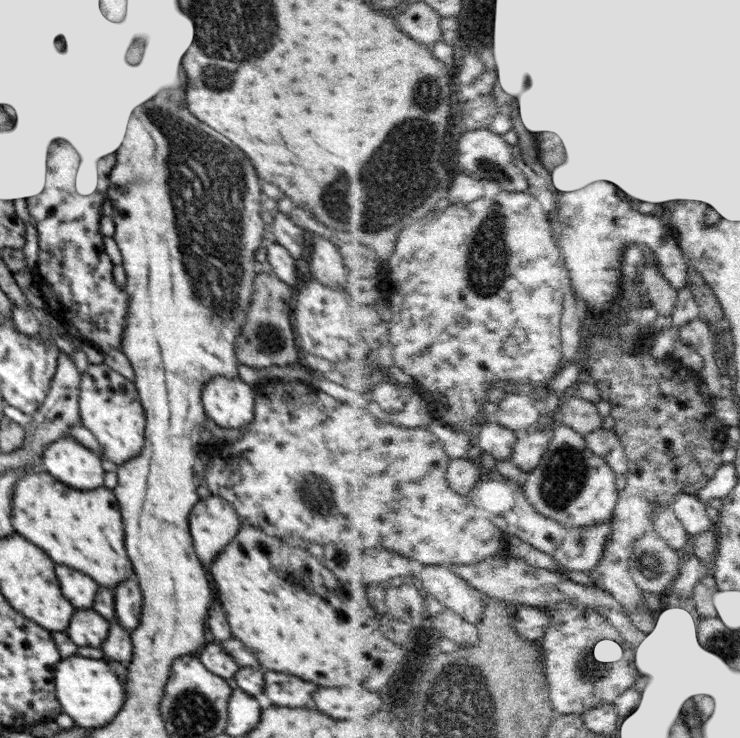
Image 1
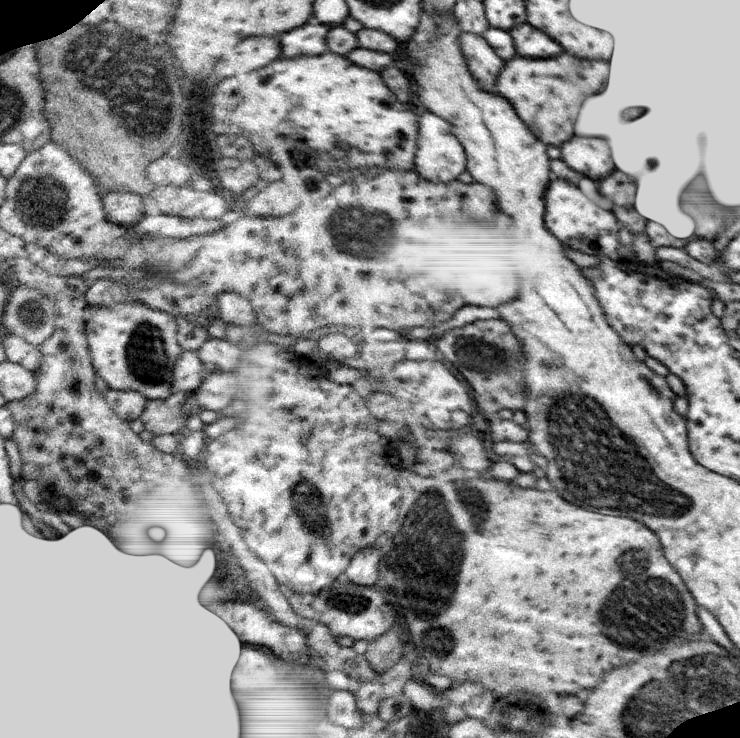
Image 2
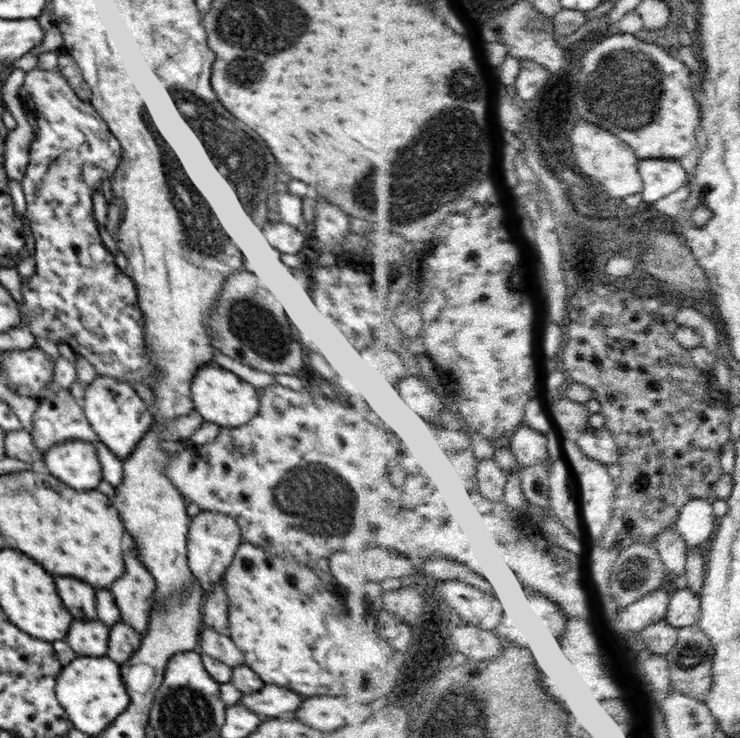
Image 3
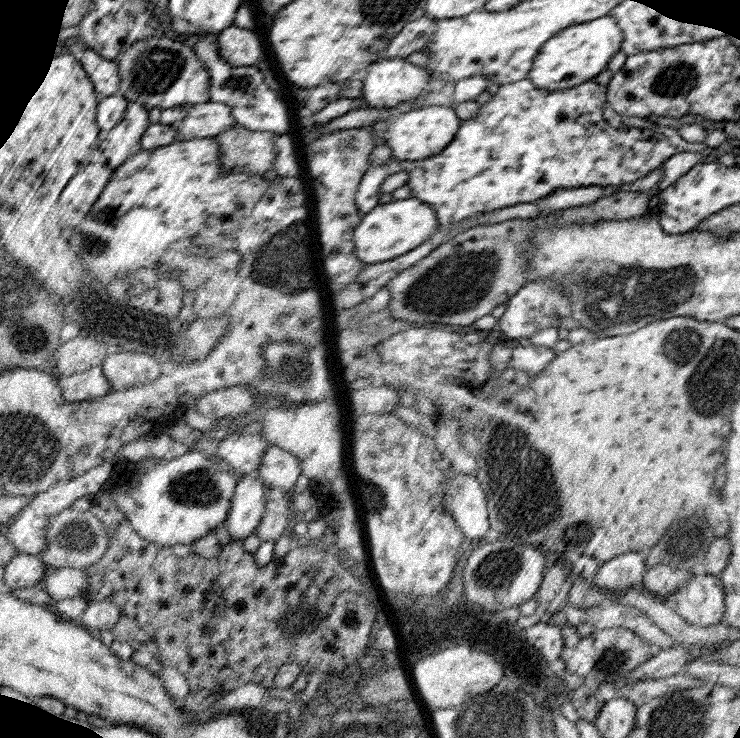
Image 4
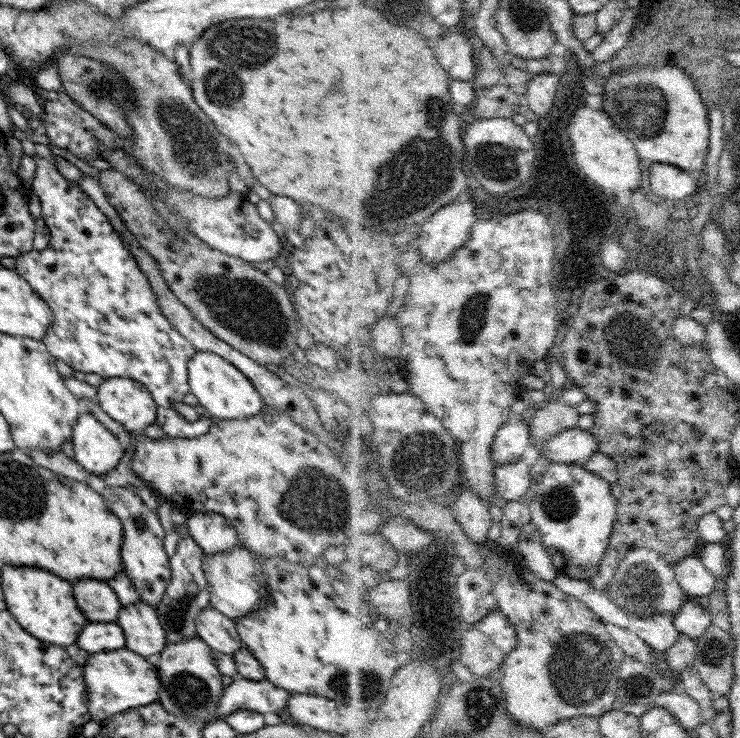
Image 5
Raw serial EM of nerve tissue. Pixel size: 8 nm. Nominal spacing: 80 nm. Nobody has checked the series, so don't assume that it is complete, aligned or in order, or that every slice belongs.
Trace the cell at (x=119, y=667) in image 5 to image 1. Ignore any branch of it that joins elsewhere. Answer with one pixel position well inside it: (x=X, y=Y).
(x=89, y=692)

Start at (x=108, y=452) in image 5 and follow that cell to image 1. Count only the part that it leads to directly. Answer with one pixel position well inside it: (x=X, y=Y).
(x=69, y=462)

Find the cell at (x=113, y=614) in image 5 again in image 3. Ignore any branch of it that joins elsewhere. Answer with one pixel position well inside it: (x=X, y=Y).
(x=81, y=599)

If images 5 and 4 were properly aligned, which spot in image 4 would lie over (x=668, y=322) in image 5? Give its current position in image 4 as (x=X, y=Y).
(x=305, y=659)

